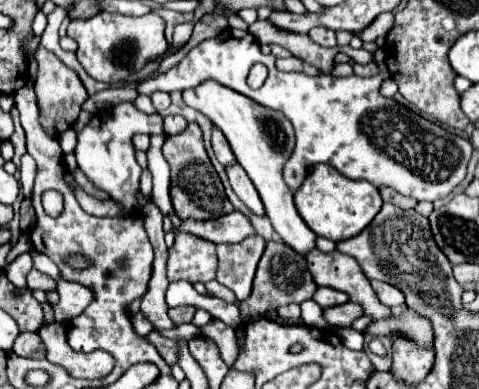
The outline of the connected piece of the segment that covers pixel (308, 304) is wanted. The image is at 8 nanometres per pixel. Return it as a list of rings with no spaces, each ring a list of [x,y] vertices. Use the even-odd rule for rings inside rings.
[[[302,301],[302,319],[306,325],[314,325],[314,327],[328,327],[328,323],[322,319],[322,309],[314,305],[314,301]]]

